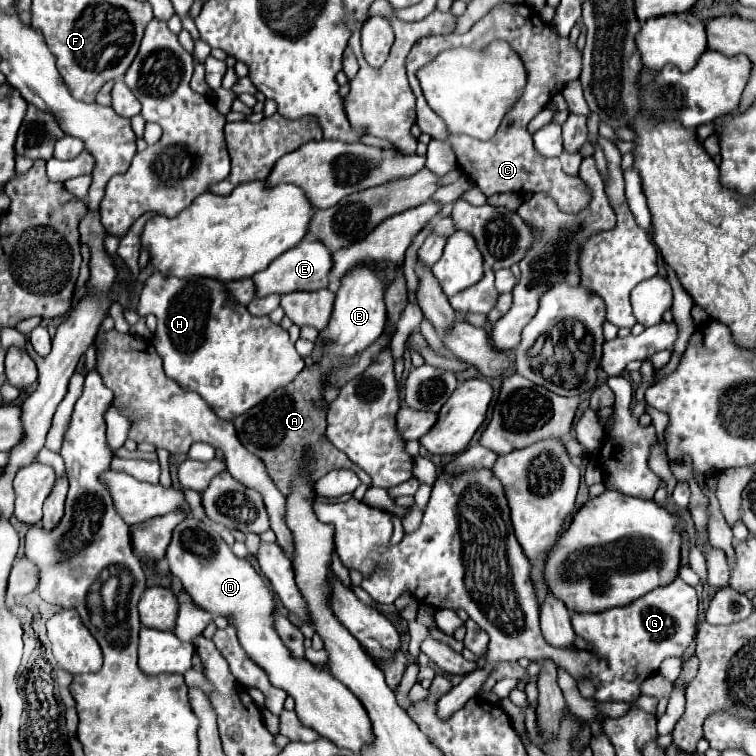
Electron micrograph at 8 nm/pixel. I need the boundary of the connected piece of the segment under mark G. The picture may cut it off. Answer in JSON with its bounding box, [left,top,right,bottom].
[571,576,699,702]

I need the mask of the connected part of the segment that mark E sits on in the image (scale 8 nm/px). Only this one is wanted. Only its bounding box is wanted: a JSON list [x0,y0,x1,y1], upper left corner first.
[251,238,331,298]

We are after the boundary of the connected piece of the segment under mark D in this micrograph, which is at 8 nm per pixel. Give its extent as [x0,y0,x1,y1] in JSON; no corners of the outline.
[165,516,371,754]

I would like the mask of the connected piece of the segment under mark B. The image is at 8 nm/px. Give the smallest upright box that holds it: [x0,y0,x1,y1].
[311,266,385,364]

